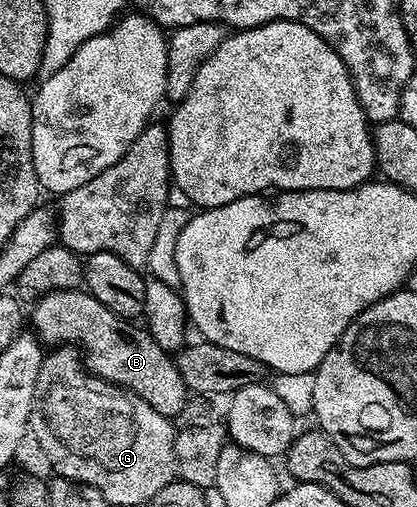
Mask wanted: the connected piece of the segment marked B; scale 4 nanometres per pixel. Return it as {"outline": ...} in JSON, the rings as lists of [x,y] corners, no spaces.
{"outline":[[[81,289],[55,291],[38,297],[32,309],[32,332],[46,346],[66,344],[80,347],[87,354],[88,368],[96,376],[139,394],[151,403],[151,407],[155,407],[155,411],[159,411],[159,415],[177,419],[184,411],[187,390],[183,375],[179,375],[176,360],[163,347],[159,347],[159,343],[155,343],[148,328],[115,315],[115,311],[103,307],[99,299]]]}

